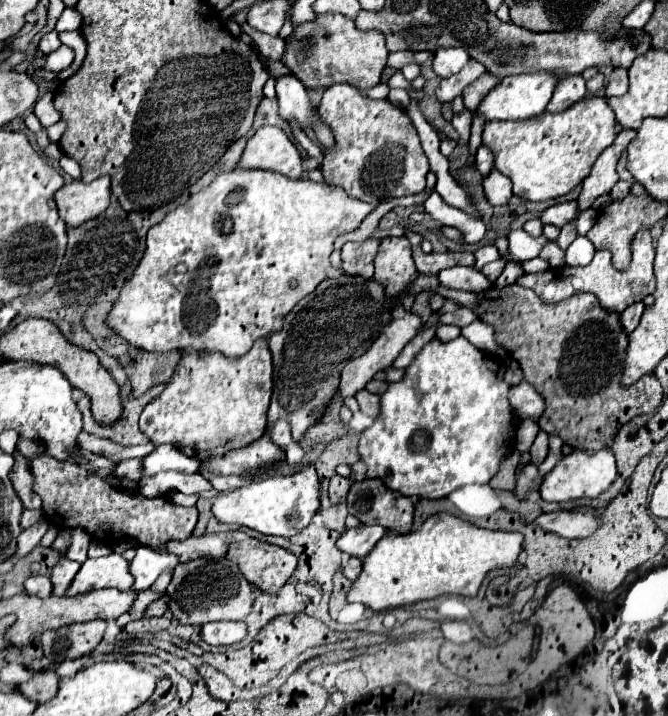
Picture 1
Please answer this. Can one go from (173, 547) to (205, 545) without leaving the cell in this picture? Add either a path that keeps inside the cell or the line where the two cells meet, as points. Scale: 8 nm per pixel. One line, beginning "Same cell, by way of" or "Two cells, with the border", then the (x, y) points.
Same cell, by way of (189, 547)

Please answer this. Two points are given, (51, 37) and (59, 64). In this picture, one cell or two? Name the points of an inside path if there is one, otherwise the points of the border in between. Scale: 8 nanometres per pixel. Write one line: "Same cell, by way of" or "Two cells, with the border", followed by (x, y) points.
Two cells, with the border (47, 55), (50, 55), (52, 52), (54, 52), (54, 50), (60, 48), (62, 44)

